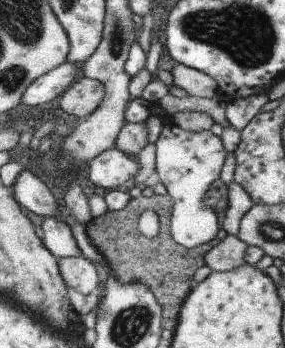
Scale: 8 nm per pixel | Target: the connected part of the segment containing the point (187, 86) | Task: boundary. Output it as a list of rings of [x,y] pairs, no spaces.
[[[177,63],[171,70],[172,85],[190,95],[207,98],[218,97],[218,82],[209,74]]]

